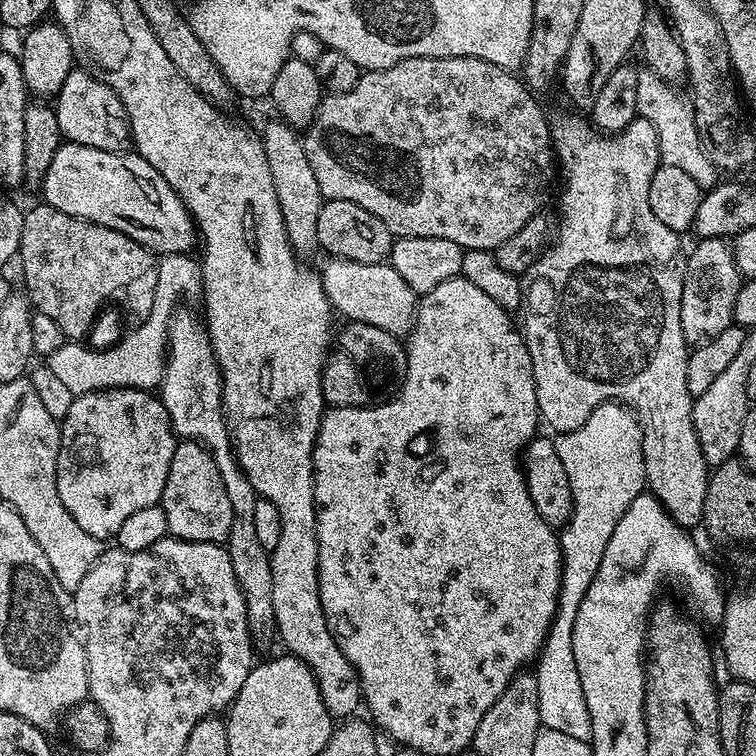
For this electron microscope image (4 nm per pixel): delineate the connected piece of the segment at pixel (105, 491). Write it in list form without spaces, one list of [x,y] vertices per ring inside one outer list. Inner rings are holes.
[[[103,388],[101,392],[88,392],[85,396],[75,397],[60,426],[56,481],[62,506],[70,510],[74,522],[78,522],[86,534],[101,542],[111,541],[130,514],[160,503],[177,443],[178,437],[172,430],[166,406],[159,395],[151,391],[142,388]]]

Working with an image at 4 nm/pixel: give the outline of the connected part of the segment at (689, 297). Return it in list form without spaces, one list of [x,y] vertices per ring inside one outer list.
[[[697,239],[695,243],[685,259],[682,282],[682,334],[689,346],[710,342],[722,330],[733,327],[734,298],[742,283],[727,239]]]

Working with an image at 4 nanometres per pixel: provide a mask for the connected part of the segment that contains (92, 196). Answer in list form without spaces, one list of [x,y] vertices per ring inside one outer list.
[[[71,142],[61,143],[60,149],[54,154],[54,162],[50,162],[50,170],[46,170],[44,175],[42,191],[44,191],[43,203],[48,204],[54,210],[62,210],[62,214],[70,214],[80,220],[89,220],[95,224],[106,226],[110,230],[118,230],[122,234],[134,238],[134,242],[138,242],[143,248],[148,248],[153,254],[188,254],[193,251],[191,248],[195,244],[197,247],[198,233],[196,224],[188,213],[188,207],[182,202],[182,198],[178,198],[178,194],[172,189],[170,182],[166,182],[166,178],[162,178],[162,174],[158,174],[158,170],[154,170],[154,166],[150,166],[150,162],[146,162],[146,158],[139,156],[135,150],[111,152],[110,150],[98,150],[94,146],[82,146]]]

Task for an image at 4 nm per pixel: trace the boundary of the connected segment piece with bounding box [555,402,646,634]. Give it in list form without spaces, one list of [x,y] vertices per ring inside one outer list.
[[[619,403],[599,404],[580,428],[555,437],[558,458],[566,469],[566,478],[572,491],[572,519],[565,528],[559,529],[560,553],[562,554],[562,578],[556,603],[558,628],[564,634],[571,633],[578,606],[598,574],[602,554],[614,535],[618,518],[626,514],[626,506],[645,491],[644,451],[642,430],[631,408]]]

